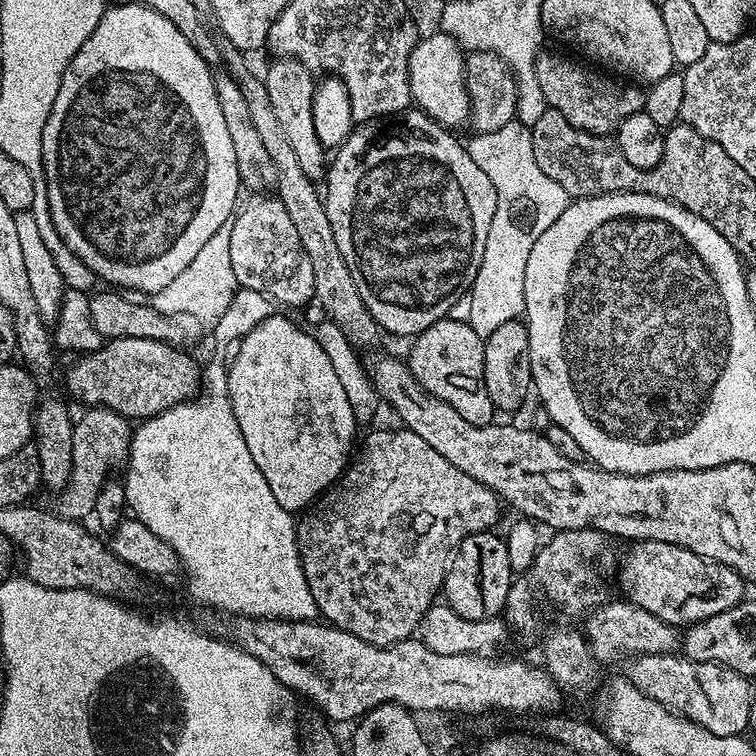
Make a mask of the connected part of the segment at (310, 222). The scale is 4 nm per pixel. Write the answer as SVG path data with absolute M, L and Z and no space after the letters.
M231 46L225 47L222 52L223 63L228 63L227 71L240 84L242 94L250 106L250 118L254 121L258 135L262 137L262 146L266 146L270 162L274 162L276 167L275 193L286 206L286 214L290 214L290 222L294 222L294 230L298 230L298 238L302 238L302 250L306 250L310 266L314 266L315 299L320 300L324 307L323 315L341 328L352 345L360 350L368 348L382 337L380 324L370 314L370 310L366 310L366 302L362 302L362 294L358 294L358 286L354 286L354 278L338 250L338 242L334 242L334 230L330 230L330 218L326 218L321 189L310 178L306 178L306 174L302 174L302 166L298 166L290 138L286 138L282 125L274 115L274 102L270 102L270 94L266 94L263 79L248 69L244 56L241 49Z

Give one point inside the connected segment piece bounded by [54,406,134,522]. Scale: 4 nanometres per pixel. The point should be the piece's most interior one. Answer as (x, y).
(101, 439)

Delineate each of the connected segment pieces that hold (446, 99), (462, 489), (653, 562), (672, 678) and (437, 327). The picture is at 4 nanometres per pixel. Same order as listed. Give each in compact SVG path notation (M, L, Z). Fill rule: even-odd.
M437 32L417 41L408 63L408 77L415 105L447 128L463 125L468 119L469 96L465 88L464 57L463 49L456 40L443 32Z
M395 427L380 428L377 432L370 433L365 438L364 445L361 448L359 445L358 452L361 452L361 456L357 455L349 463L348 467L340 473L340 479L299 517L294 528L296 545L300 551L300 565L306 574L310 594L314 594L317 613L332 627L341 628L366 642L381 646L391 646L397 640L409 639L419 629L421 617L441 591L444 575L448 573L449 563L458 545L470 534L495 529L497 527L496 519L500 516L500 508L502 509L500 497L490 491L485 484L470 478L470 474L458 470L458 466L446 462L446 458L442 458L442 454L438 454L438 450L434 450L434 446L422 442L422 438L418 438L418 434L414 434L409 428Z
M637 540L620 564L623 599L637 604L673 626L697 624L714 614L722 614L745 599L746 581L724 564L715 564L682 546L657 540Z
M683 654L638 656L626 671L629 680L670 711L688 717L713 734L738 736L749 731L751 692L749 677L721 664L690 660Z
M445 318L422 330L411 341L408 369L431 396L454 406L471 424L491 424L494 409L484 381L484 341L463 319Z

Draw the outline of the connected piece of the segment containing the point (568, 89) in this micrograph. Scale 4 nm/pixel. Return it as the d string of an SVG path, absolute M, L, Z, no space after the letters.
M544 50L537 55L536 73L538 86L542 86L542 94L548 107L558 110L558 114L562 114L566 122L599 136L615 133L623 120L644 107L646 92L643 87L623 79L611 80L600 72L591 72L590 69L583 68L578 61L571 60L568 56L559 56L556 52Z

